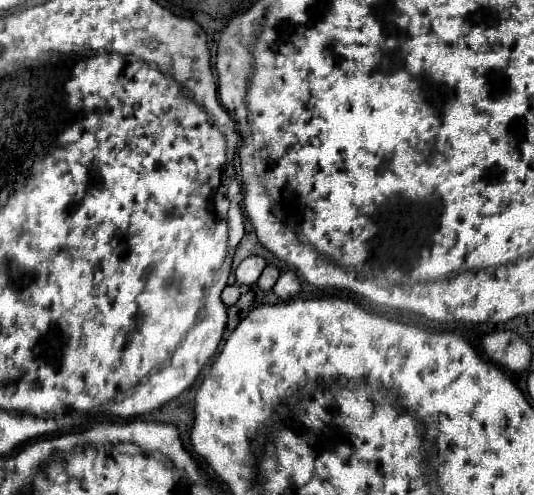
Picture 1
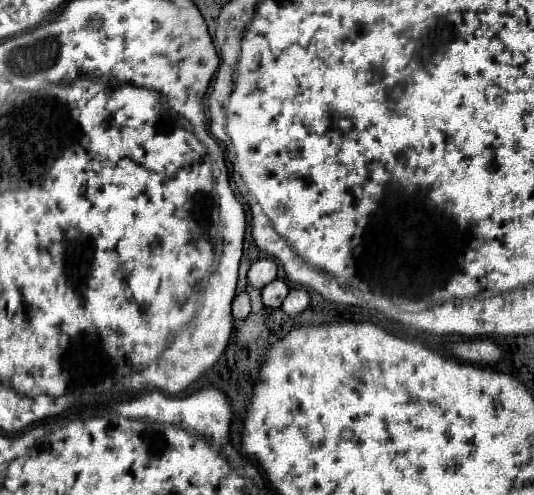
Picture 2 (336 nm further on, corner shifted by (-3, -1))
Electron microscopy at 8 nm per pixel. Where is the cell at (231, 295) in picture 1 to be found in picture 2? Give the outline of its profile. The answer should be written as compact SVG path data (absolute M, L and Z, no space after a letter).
M244 291L244 293L236 295L236 299L232 303L232 315L234 315L234 319L246 319L248 313L250 313L250 297Z

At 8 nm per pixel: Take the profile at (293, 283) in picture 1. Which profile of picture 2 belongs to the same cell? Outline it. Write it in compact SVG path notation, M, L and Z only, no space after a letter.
M290 289L288 297L282 303L282 311L286 315L300 315L310 303L310 295L306 289Z

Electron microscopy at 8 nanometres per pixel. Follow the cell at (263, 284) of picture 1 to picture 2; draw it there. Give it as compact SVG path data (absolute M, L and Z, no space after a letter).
M276 279L262 289L262 301L266 307L272 307L272 309L278 309L286 295L288 295L288 285L282 279Z

